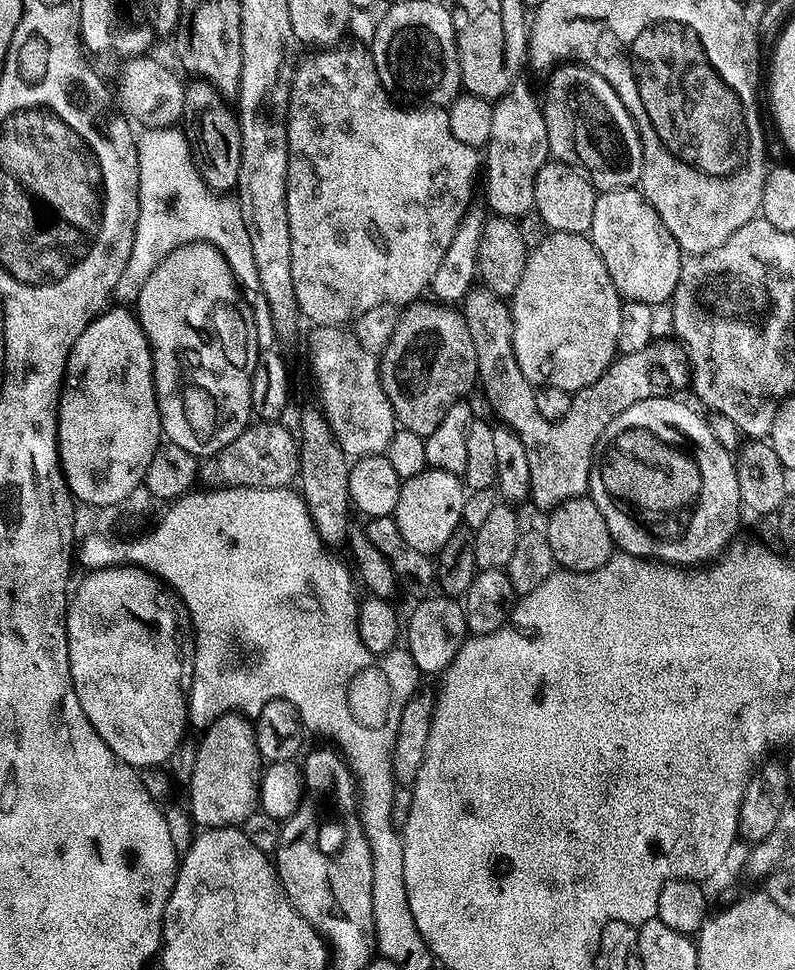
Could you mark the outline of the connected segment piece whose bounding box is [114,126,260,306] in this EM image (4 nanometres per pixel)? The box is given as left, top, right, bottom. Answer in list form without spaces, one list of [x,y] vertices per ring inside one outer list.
[[[179,127],[150,128],[141,133],[136,142],[140,163],[140,209],[134,246],[130,250],[126,270],[122,270],[122,278],[118,278],[115,303],[120,306],[135,305],[142,286],[146,278],[150,278],[152,271],[180,245],[197,242],[207,242],[219,248],[232,267],[232,274],[241,289],[259,289],[258,266],[254,266],[254,246],[250,246],[250,234],[239,203],[231,195],[212,191],[200,177],[200,171],[192,160],[188,137]]]

